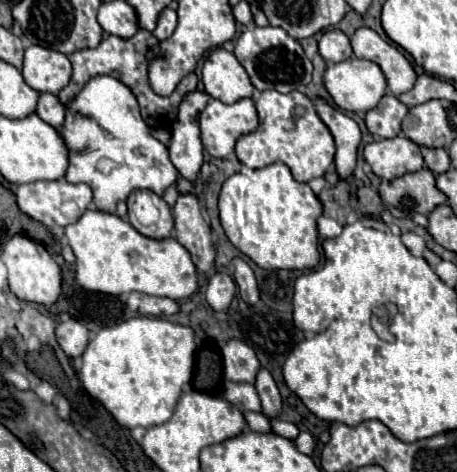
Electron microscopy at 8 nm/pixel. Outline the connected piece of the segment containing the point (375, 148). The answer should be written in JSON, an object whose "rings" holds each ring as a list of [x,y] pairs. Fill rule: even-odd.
{"rings":[[[404,136],[366,144],[364,160],[372,166],[372,172],[384,180],[394,180],[398,176],[424,168],[420,146]]]}

